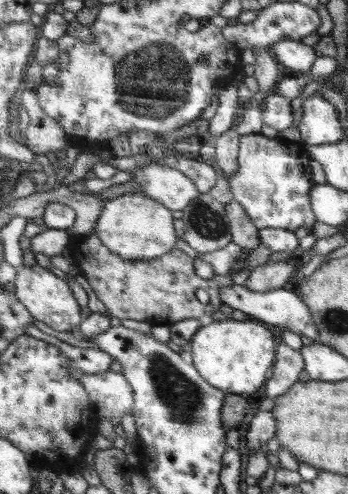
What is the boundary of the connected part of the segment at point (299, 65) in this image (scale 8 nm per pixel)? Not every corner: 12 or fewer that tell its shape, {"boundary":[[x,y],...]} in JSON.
{"boundary":[[279,41],[270,50],[282,69],[310,71],[317,57],[313,47]]}

